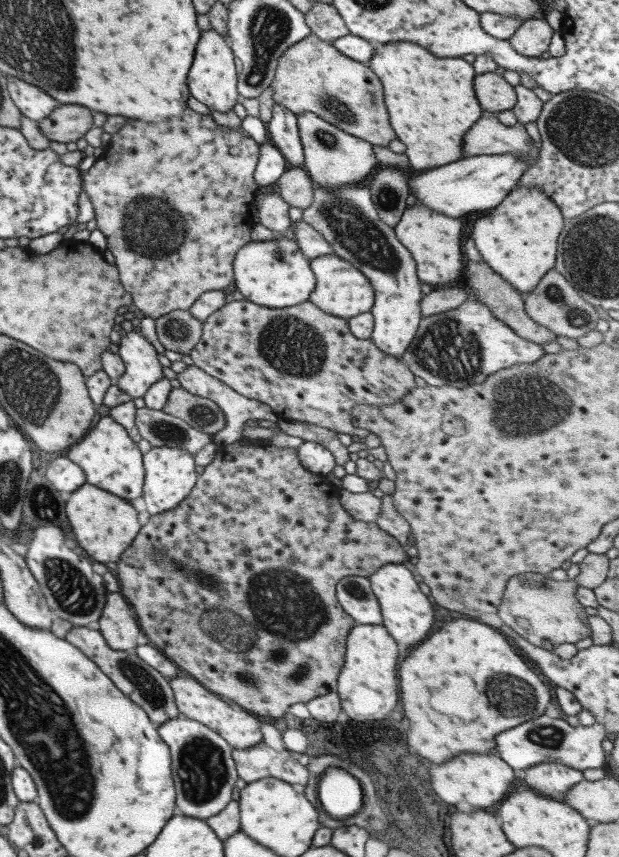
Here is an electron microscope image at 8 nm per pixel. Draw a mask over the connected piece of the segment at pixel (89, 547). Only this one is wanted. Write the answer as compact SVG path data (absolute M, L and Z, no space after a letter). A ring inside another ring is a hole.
M83 483L69 496L65 512L77 544L85 550L89 558L101 564L116 563L131 545L141 527L137 521L137 512L129 501L124 501L89 483Z

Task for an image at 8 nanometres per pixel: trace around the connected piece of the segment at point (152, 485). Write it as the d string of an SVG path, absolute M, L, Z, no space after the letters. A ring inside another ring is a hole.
M168 446L151 447L142 455L142 465L144 468L142 497L149 515L174 509L189 494L198 477L193 455L183 449Z

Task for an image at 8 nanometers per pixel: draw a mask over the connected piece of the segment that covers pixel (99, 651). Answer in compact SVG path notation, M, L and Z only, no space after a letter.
M72 626L65 634L64 639L75 646L86 658L93 661L129 700L145 711L155 726L159 726L170 718L181 716L174 703L172 690L168 685L169 678L140 660L134 650L111 650L99 630L91 626Z

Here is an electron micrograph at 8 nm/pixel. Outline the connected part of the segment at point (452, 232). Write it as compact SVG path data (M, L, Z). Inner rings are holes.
M413 204L407 208L395 224L395 238L411 253L415 261L416 275L420 282L432 287L462 285L461 248L459 248L461 222L425 206Z

